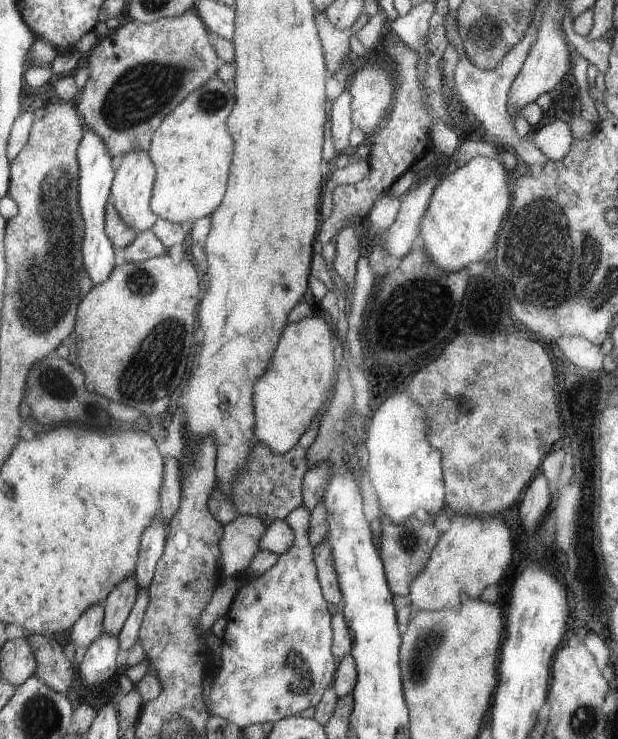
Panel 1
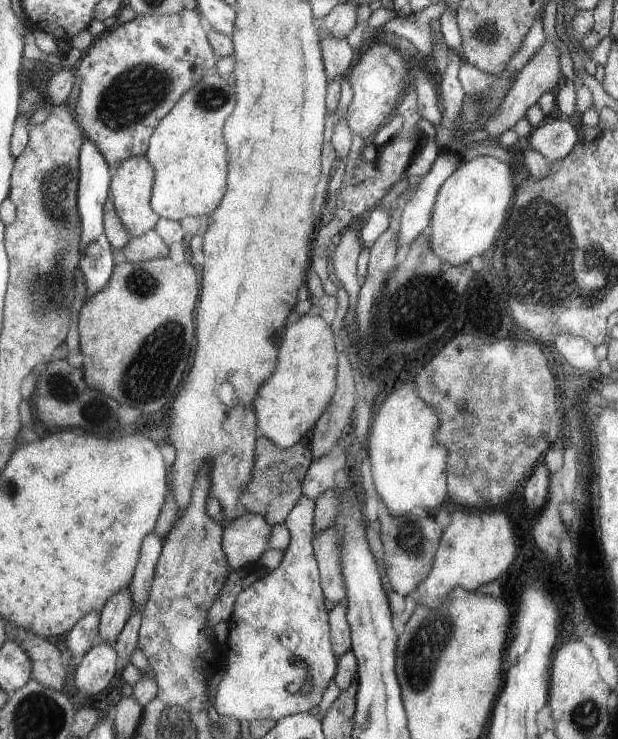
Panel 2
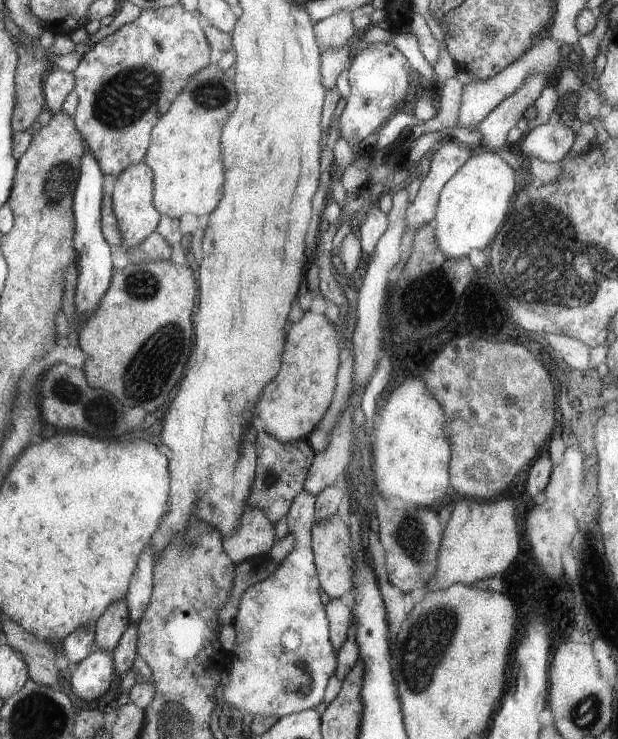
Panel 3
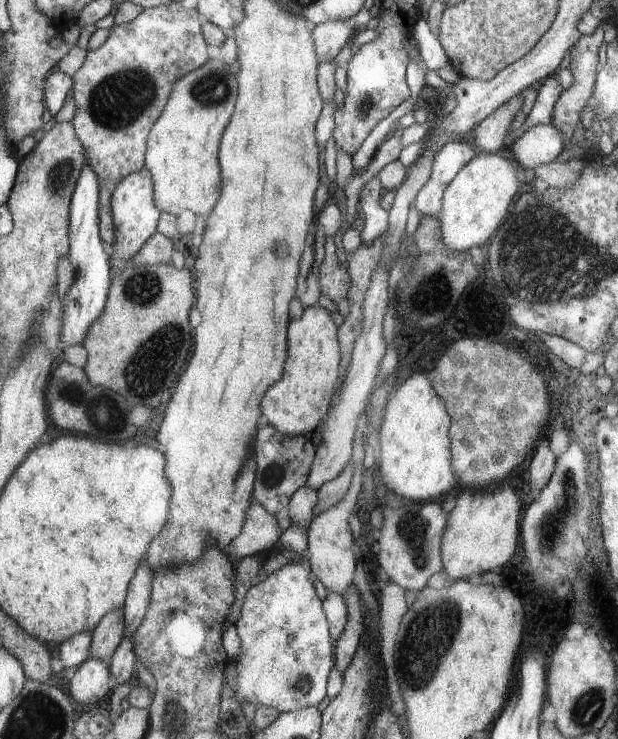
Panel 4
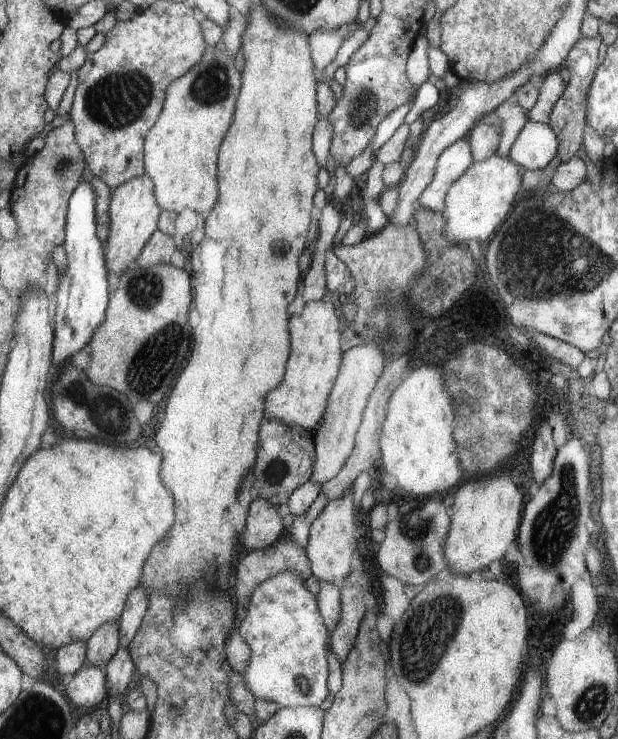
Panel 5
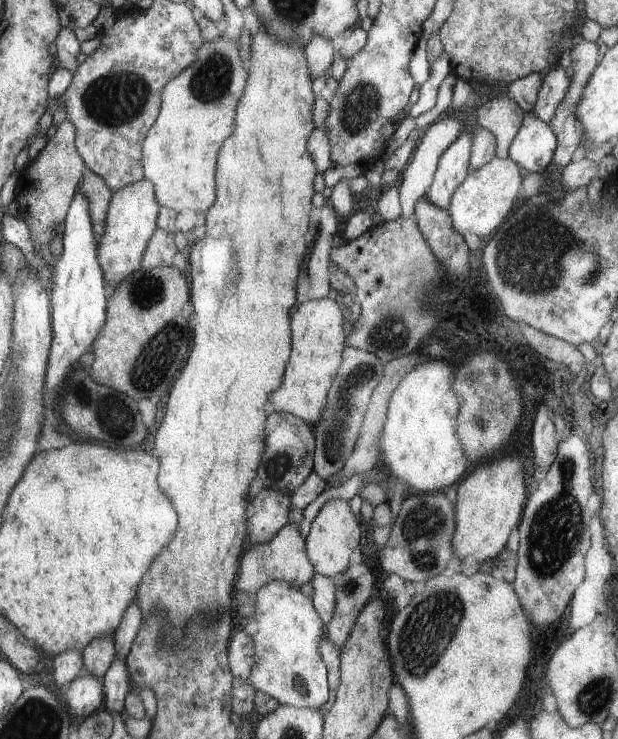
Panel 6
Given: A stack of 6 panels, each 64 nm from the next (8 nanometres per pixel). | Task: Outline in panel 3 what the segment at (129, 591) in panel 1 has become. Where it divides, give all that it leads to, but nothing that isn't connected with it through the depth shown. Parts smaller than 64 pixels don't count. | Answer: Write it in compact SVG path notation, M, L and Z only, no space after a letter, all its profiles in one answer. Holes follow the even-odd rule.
M127 600L114 601L95 622L95 644L101 651L113 652L130 625Z

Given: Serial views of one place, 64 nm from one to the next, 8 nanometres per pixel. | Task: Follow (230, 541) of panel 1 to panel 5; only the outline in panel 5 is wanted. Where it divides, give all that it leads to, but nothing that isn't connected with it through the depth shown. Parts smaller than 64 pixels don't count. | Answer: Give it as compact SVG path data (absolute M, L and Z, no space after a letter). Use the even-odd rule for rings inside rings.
M254 495L248 510L248 524L241 538L242 552L274 545L285 528L278 505L267 498Z

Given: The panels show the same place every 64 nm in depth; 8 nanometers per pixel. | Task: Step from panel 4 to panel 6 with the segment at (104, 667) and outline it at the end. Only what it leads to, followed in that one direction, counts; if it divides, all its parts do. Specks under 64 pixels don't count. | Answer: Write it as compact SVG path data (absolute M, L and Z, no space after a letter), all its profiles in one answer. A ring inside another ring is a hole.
M83 672L71 684L65 698L74 716L90 716L102 704L102 680L90 672Z

